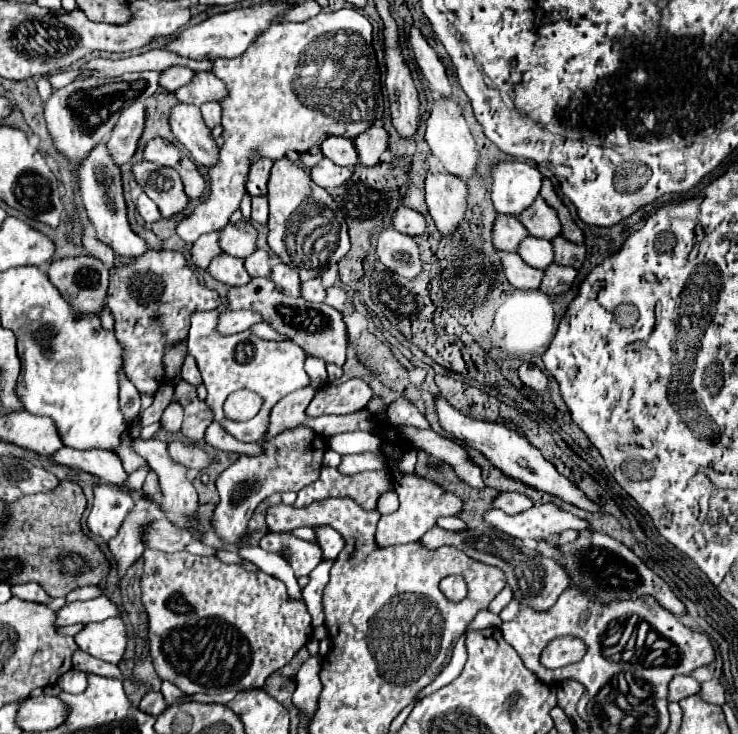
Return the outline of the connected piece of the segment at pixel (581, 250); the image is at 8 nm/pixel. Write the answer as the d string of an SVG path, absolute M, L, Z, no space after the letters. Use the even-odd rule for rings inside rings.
M555 237L551 245L555 249L555 263L557 265L567 265L567 267L573 267L573 269L583 267L583 261L585 261L585 255L587 255L585 245L569 243L563 237Z

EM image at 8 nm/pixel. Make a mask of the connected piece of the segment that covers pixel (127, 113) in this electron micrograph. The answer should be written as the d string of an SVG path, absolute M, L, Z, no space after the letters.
M137 101L121 113L121 117L107 141L111 155L119 165L127 163L135 155L137 143L143 135L143 127L145 127L145 103Z

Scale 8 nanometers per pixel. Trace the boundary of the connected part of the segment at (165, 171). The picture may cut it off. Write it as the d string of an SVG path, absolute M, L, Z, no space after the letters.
M143 161L133 165L133 175L143 191L157 203L163 217L173 217L187 207L189 197L175 169Z

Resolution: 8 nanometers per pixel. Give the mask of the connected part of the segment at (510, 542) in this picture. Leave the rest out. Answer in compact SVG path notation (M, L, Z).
M433 527L423 535L421 543L425 543L429 549L437 549L441 545L453 545L453 547L465 551L465 555L469 555L469 557L485 563L485 565L499 567L505 573L507 583L513 589L515 599L519 599L521 605L533 607L537 611L545 611L545 609L553 607L557 597L571 585L569 573L563 569L563 565L559 565L555 559L543 557L535 549L527 549L519 539L505 535L501 531L467 529L467 531L461 531L461 533L451 533L451 531Z

